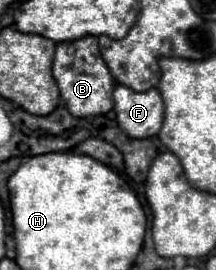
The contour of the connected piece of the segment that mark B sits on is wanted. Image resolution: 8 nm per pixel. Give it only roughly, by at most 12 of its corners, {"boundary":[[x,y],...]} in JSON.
{"boundary":[[98,37],[58,43],[52,73],[74,117],[106,115],[116,81]]}

